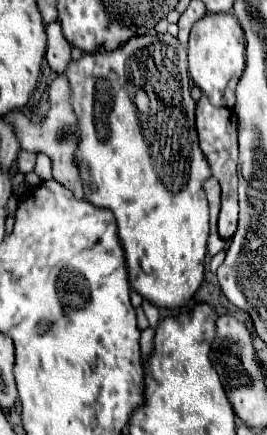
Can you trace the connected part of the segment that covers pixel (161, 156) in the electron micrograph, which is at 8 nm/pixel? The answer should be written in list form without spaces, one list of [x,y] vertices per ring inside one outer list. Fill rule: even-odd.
[[[169,33],[163,35],[143,35],[143,37],[133,37],[129,43],[125,43],[123,47],[115,49],[115,51],[97,51],[91,55],[83,55],[79,61],[71,61],[71,65],[67,67],[65,75],[69,77],[71,83],[71,101],[79,119],[79,149],[77,149],[77,161],[81,165],[83,171],[83,179],[85,183],[91,187],[87,191],[87,199],[101,209],[111,209],[115,219],[117,219],[117,235],[121,241],[121,247],[125,251],[125,259],[127,259],[127,273],[129,273],[129,283],[131,287],[149,303],[153,303],[155,307],[183,307],[193,293],[197,291],[197,287],[203,283],[203,271],[205,271],[205,255],[207,255],[207,233],[209,233],[209,211],[207,211],[207,199],[203,193],[203,181],[211,175],[211,169],[207,165],[205,155],[199,149],[199,141],[197,141],[197,131],[195,131],[195,101],[191,99],[191,81],[187,75],[187,51],[185,47],[171,37]],[[139,89],[147,89],[149,93],[149,105],[151,105],[151,113],[149,113],[149,123],[139,121],[139,111],[135,105],[135,93]],[[105,117],[109,121],[109,135],[105,137]]]

